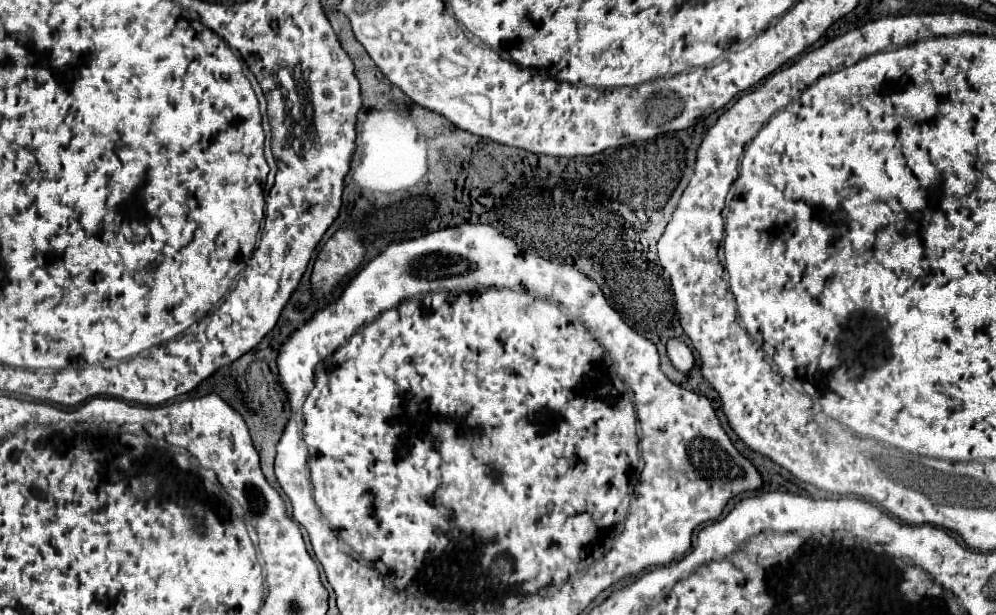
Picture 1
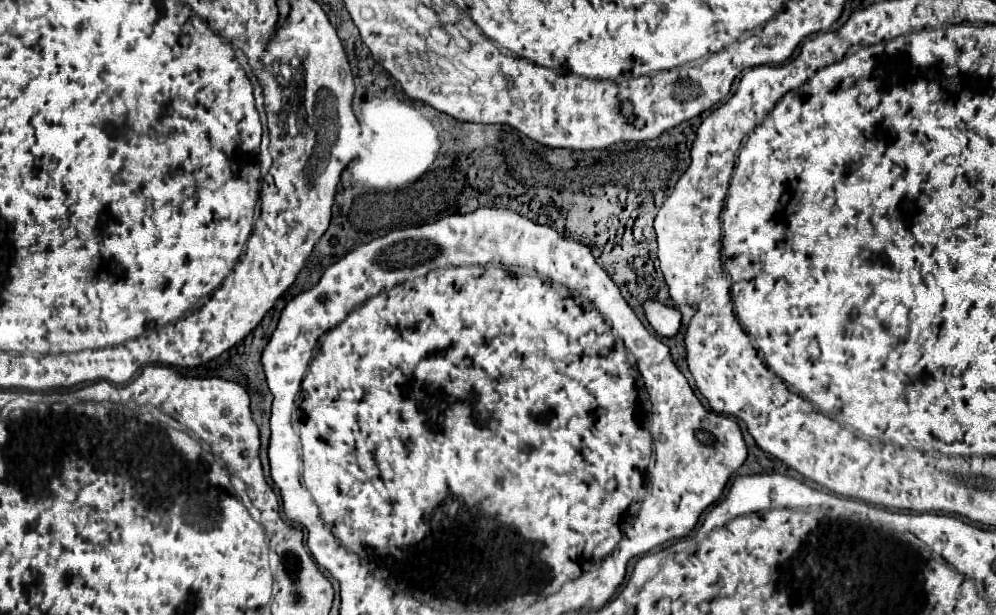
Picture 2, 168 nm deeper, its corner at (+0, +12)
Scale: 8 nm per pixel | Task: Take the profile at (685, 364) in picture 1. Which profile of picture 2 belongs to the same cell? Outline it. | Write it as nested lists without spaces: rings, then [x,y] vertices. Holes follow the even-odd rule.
[[[644,300],[644,314],[646,314],[646,320],[650,322],[650,326],[654,328],[656,334],[660,336],[666,336],[666,338],[672,338],[676,336],[678,328],[680,328],[680,312],[674,310],[674,308],[668,308],[664,306],[662,302],[658,300]]]

